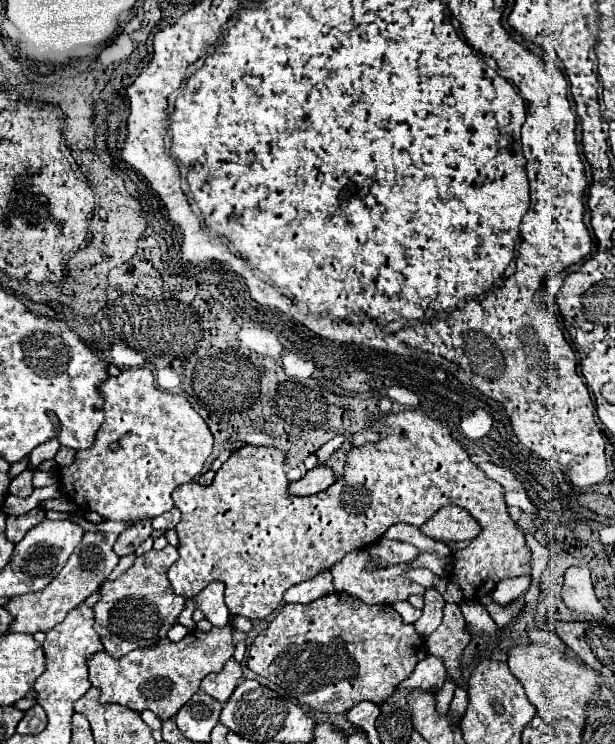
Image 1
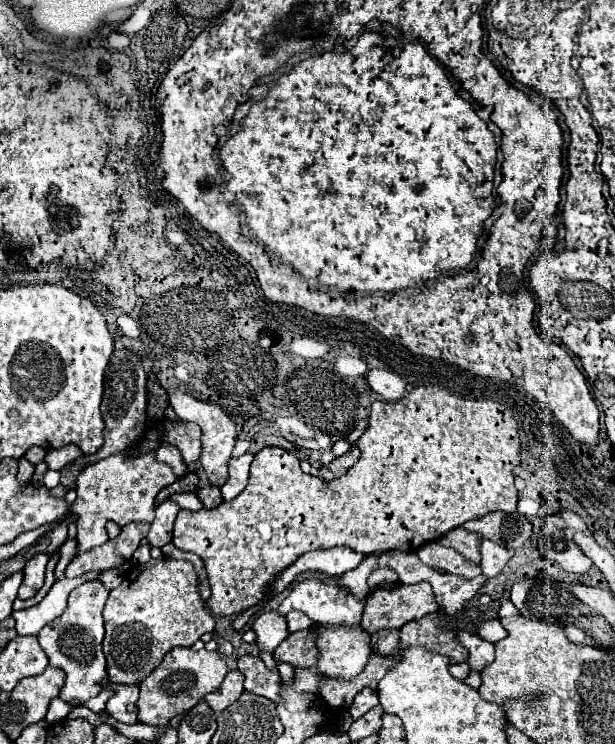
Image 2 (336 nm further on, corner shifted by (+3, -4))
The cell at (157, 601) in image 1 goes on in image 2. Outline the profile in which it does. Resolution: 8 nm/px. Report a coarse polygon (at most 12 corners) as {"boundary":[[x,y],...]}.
{"boundary":[[134,565],[104,607],[110,683],[214,631],[194,565]]}

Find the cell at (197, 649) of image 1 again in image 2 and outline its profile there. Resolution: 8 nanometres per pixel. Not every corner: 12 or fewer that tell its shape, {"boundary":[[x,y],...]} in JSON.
{"boundary":[[176,647],[140,683],[138,717],[168,725],[228,673],[218,651]]}

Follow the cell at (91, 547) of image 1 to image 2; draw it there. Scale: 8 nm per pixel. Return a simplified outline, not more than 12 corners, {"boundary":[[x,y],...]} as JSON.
{"boundary":[[136,447],[76,479],[78,553],[106,523],[152,523],[156,495],[178,477]]}

